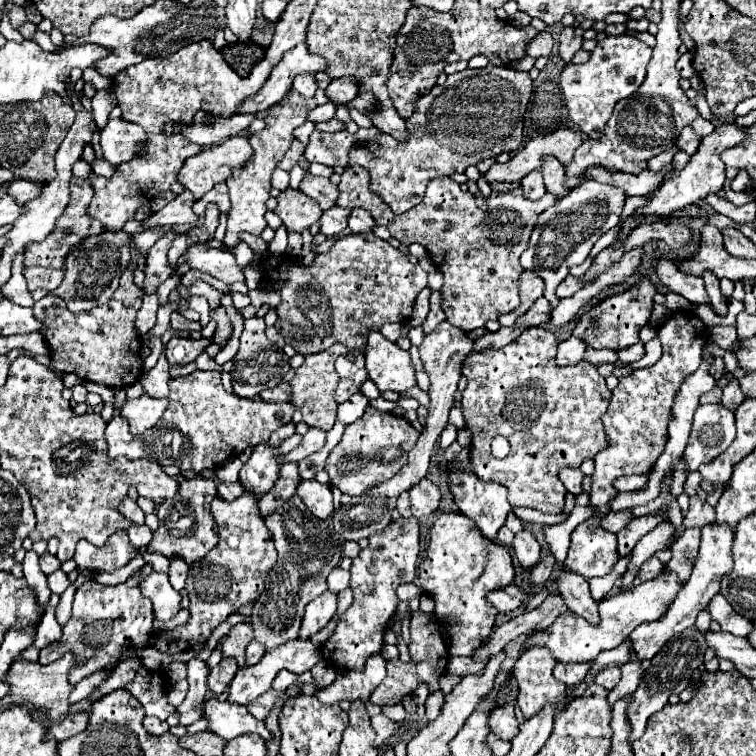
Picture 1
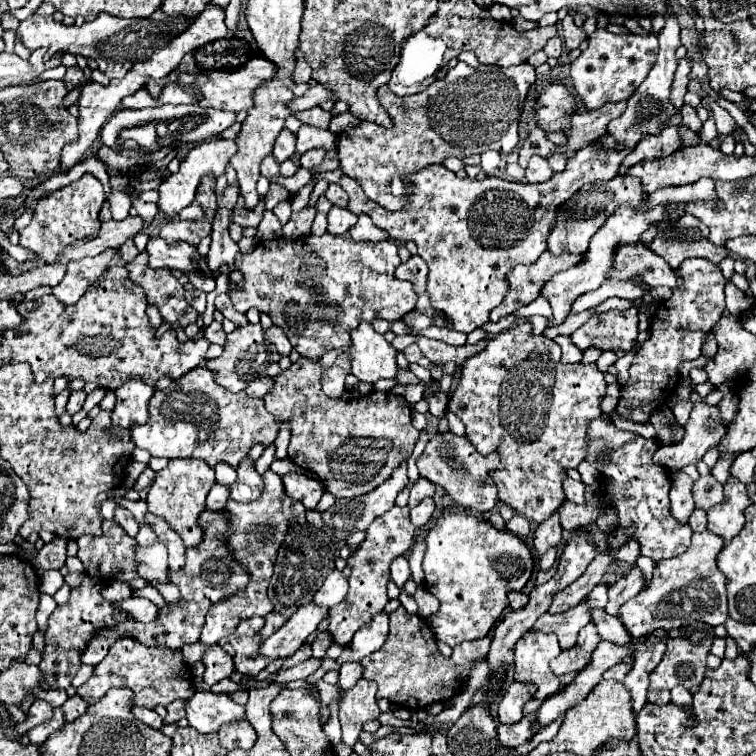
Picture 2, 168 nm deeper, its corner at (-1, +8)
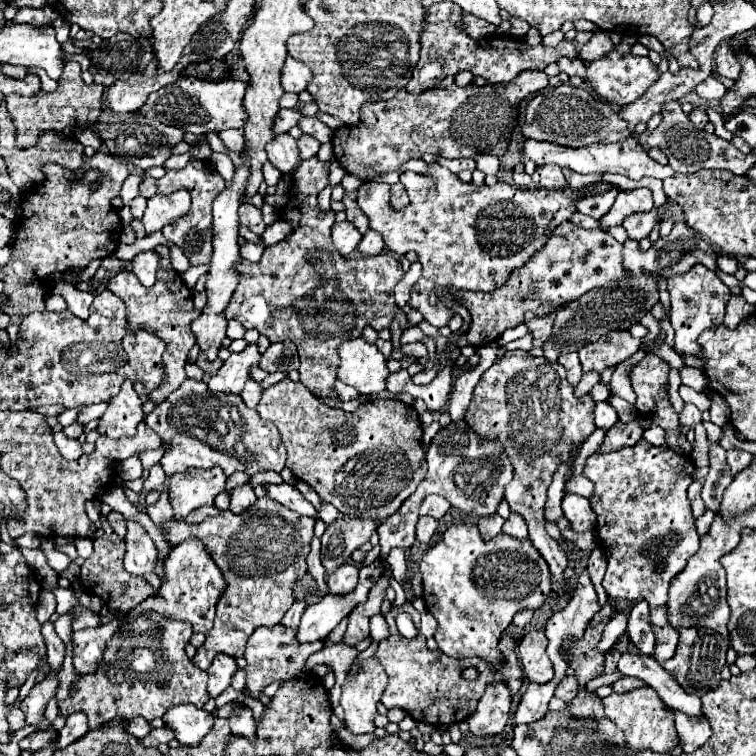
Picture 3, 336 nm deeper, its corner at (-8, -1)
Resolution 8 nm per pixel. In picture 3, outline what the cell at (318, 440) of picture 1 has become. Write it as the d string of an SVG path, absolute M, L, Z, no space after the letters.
M236 472L227 478L225 491L230 492L237 486L243 485L250 480L250 476L246 472Z

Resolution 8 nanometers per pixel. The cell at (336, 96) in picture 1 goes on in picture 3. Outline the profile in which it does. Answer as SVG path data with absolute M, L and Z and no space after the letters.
M288 108L288 110L278 110L276 118L274 118L274 134L282 134L282 132L288 132L292 126L298 124L298 118L300 118L300 112L294 110L294 108Z

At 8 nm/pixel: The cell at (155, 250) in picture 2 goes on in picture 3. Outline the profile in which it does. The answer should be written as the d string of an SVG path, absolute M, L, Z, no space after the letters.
M154 250L140 252L132 260L132 272L140 280L142 286L152 286L156 282L156 268L158 268L160 256Z

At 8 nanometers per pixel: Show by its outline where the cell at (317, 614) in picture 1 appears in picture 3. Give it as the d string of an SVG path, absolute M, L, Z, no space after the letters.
M348 562L346 566L340 566L334 574L328 574L326 584L332 594L348 594L350 590L354 590L352 584L358 584L358 568Z

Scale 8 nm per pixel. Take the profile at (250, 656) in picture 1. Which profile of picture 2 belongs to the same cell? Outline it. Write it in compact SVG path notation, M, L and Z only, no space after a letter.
M269 613L269 615L265 617L265 625L263 625L263 629L259 631L259 641L267 639L267 635L271 635L273 631L277 631L283 623L285 623L285 619L283 619L279 613Z

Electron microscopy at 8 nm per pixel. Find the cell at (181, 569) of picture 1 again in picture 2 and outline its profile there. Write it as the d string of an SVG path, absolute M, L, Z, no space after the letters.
M151 513L147 515L147 521L151 523L151 529L157 533L159 541L169 549L169 569L179 571L185 565L185 545L181 537L175 529L171 529L171 525L167 525L167 521L159 521L159 517L151 517Z

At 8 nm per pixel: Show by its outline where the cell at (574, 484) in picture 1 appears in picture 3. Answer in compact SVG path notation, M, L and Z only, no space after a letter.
M566 494L562 500L562 512L570 520L574 532L586 532L594 528L594 512L590 510L590 502L576 494Z

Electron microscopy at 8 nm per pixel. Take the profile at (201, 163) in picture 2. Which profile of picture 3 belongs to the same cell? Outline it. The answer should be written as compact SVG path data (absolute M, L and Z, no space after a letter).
M178 190L170 196L152 196L148 200L148 208L142 218L146 234L162 230L162 226L176 222L188 210L190 210L190 194L186 194L186 190Z

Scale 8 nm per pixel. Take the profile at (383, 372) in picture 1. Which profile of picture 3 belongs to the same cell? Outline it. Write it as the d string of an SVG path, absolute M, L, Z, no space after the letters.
M362 336L338 346L340 366L338 380L356 388L360 394L378 394L386 390L386 358L374 344L368 344Z

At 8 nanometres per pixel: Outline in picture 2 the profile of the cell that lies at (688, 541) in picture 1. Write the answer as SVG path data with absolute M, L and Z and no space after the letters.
M695 509L689 517L689 525L691 525L693 531L703 531L705 525L707 525L707 515L701 509Z

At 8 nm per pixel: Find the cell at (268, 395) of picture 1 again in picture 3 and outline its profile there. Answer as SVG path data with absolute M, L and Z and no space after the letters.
M250 380L250 384L246 384L246 386L242 388L240 396L242 396L242 400L244 400L244 404L246 404L248 408L256 408L256 404L258 404L258 400L260 400L260 396L262 396L262 390L260 390L260 386L258 386L254 380Z

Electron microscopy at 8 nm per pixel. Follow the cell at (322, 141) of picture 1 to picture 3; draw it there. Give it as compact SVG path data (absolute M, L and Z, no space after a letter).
M302 134L302 136L298 138L298 150L300 150L300 158L302 158L302 160L316 156L318 148L320 148L320 142L318 142L316 138L310 138L310 136L306 136L306 134Z

